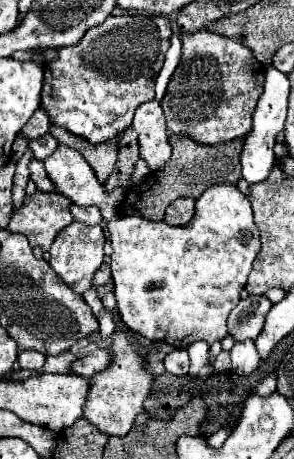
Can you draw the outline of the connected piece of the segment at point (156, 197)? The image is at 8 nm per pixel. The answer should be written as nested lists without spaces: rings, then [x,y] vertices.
[[[171,136],[169,144],[173,148],[171,158],[163,168],[149,174],[139,186],[131,188],[121,202],[119,216],[141,216],[147,220],[163,220],[165,208],[183,196],[199,198],[203,190],[207,190],[213,184],[219,182],[231,182],[235,184],[241,178],[241,166],[239,166],[239,150],[241,150],[241,138],[223,142],[219,146],[199,146],[197,142],[191,142],[189,138]]]

